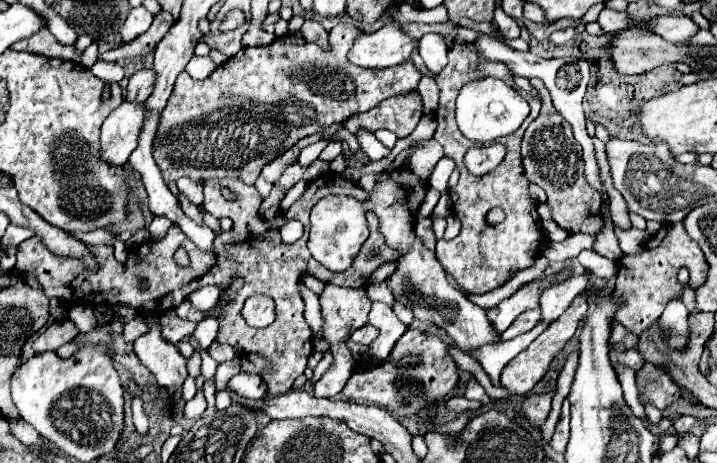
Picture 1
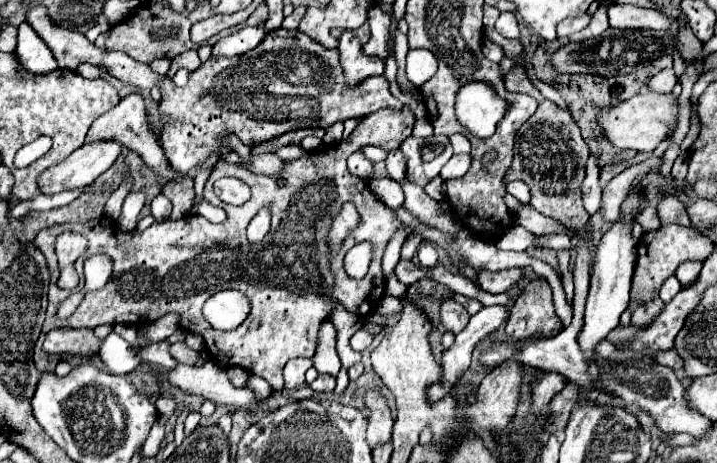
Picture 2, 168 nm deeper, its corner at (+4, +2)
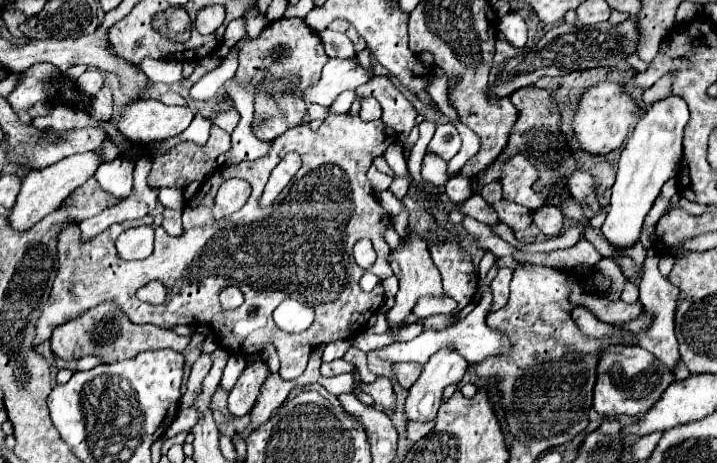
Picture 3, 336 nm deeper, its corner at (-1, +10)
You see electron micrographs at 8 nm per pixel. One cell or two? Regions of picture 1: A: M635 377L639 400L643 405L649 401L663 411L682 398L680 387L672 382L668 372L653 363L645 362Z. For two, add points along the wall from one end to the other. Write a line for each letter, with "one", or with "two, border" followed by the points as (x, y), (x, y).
A: one

